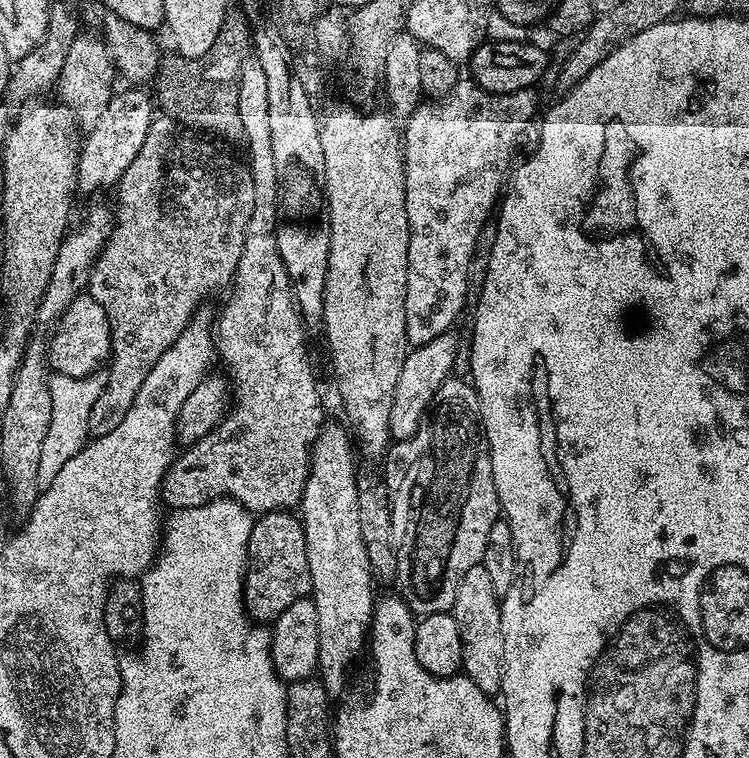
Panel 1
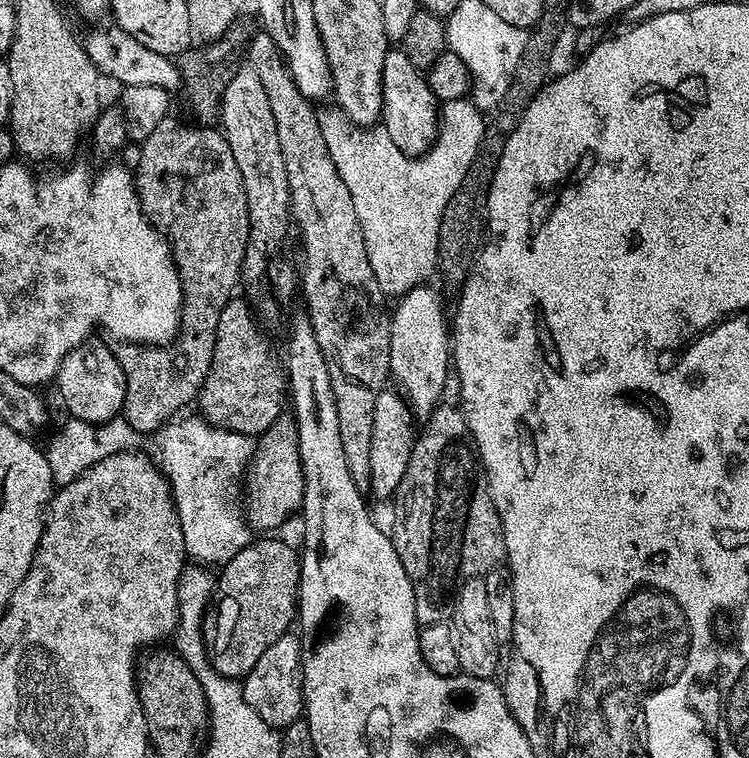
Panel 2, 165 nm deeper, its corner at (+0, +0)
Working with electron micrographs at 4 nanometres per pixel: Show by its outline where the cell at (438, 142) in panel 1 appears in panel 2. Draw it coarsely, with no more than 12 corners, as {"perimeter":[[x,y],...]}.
{"perimeter":[[403,47],[382,70],[382,126],[408,156],[436,140],[441,105]]}

